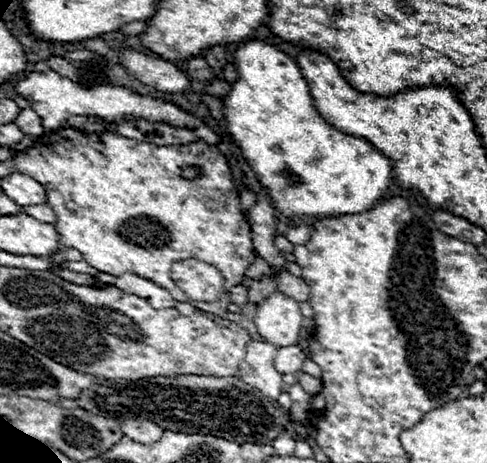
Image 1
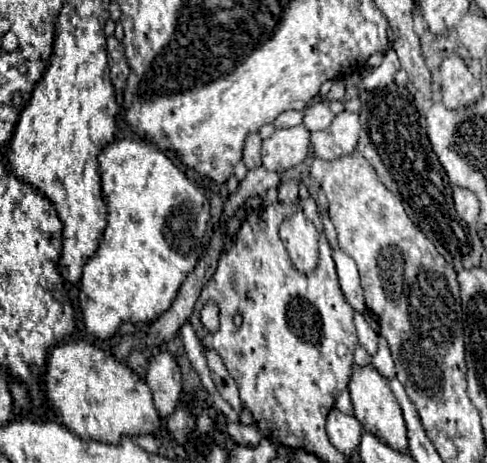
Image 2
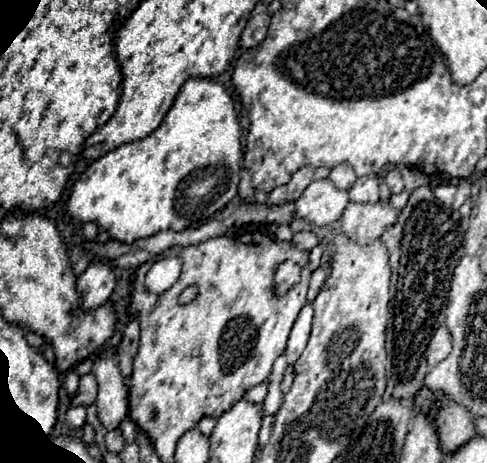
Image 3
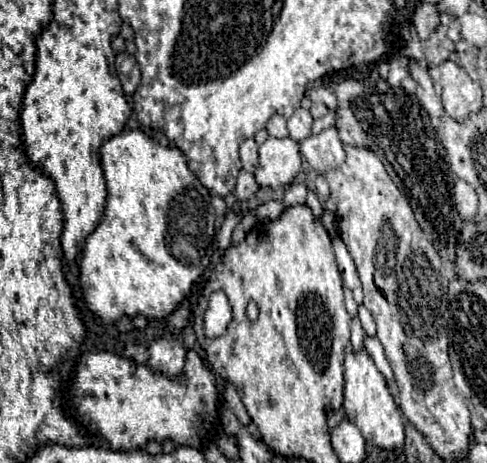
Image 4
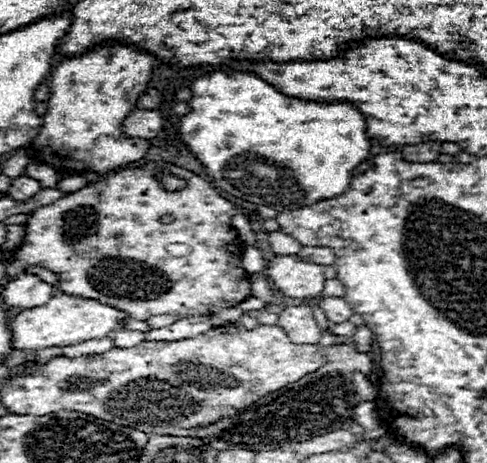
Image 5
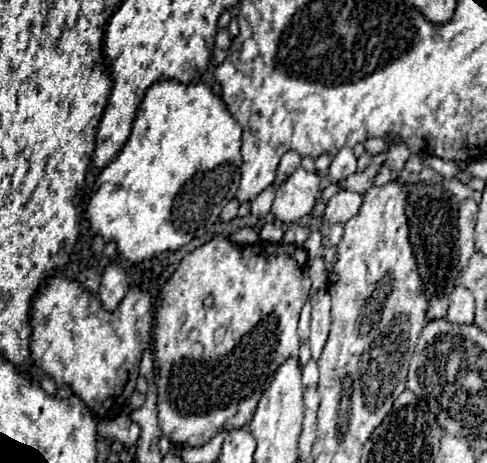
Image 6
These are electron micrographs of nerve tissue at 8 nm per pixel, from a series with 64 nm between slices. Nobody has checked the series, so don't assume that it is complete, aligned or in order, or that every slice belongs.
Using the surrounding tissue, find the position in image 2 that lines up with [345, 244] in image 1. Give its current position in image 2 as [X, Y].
[190, 142]

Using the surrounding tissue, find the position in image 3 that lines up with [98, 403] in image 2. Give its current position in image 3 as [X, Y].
[19, 271]

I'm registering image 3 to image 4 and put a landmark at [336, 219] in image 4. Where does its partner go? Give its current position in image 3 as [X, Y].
[322, 285]

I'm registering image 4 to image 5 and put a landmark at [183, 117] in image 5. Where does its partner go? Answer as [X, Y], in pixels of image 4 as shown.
[148, 314]

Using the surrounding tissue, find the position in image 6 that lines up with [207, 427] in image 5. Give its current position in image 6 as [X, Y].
[419, 325]

